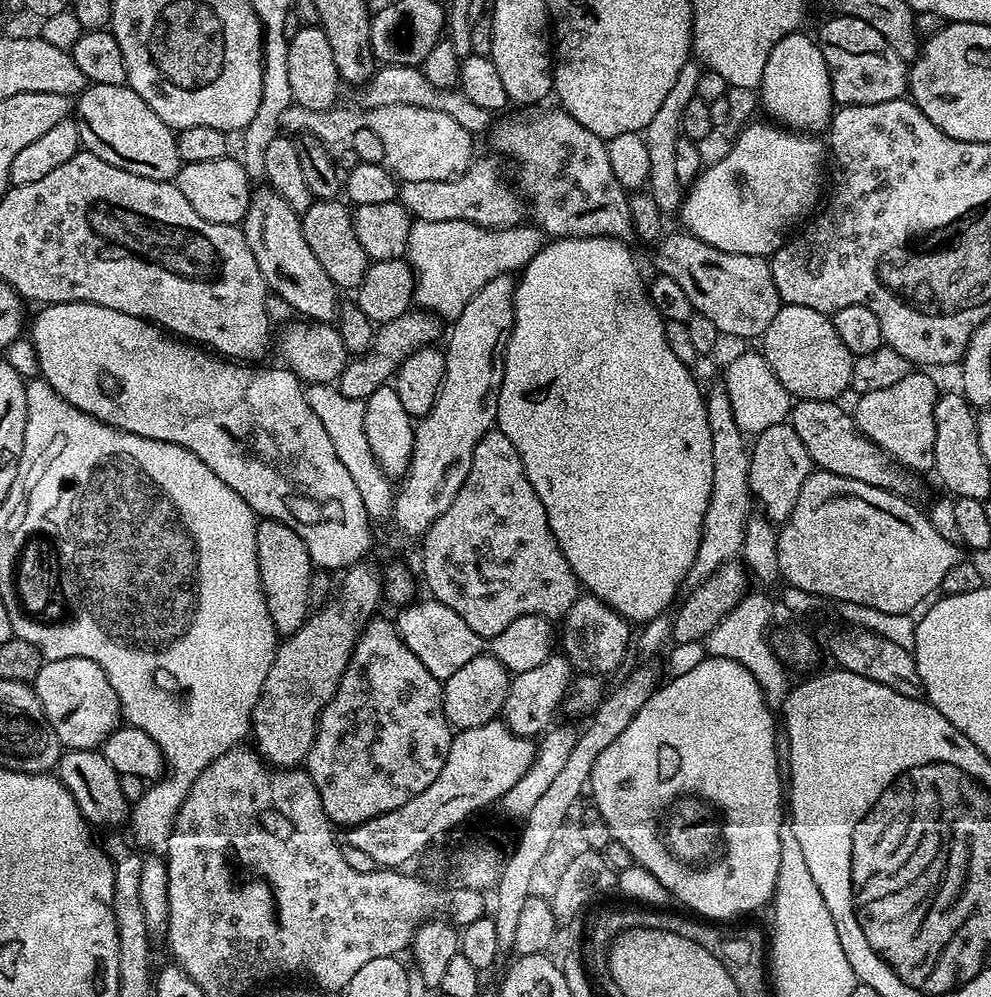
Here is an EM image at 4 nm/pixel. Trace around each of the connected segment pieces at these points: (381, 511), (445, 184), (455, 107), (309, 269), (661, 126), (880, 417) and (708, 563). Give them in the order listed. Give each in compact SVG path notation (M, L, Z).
M308 384L304 388L306 402L310 402L310 410L321 419L326 434L333 443L334 454L342 461L342 466L354 478L357 484L358 494L361 495L362 506L366 506L366 512L371 521L389 519L392 515L392 501L394 488L389 477L378 466L374 454L370 450L370 442L366 442L366 426L364 425L364 401L346 398L340 393L339 387L332 384Z
M492 158L475 159L460 176L450 180L401 181L397 187L397 200L416 220L470 221L484 228L517 227L525 215L523 199L502 178L497 162Z
M389 64L377 67L373 71L372 77L363 84L359 92L360 101L358 104L364 110L405 103L408 106L429 107L430 110L442 111L443 114L454 118L454 121L458 122L463 129L473 134L487 133L490 128L490 113L487 108L470 102L470 98L462 90L439 89L438 86L432 85L427 81L421 69L416 66Z
M263 187L253 193L240 223L258 270L261 270L269 289L282 297L291 311L297 311L304 315L301 317L315 323L333 323L337 319L339 289L307 245L299 213L271 187Z
M689 58L685 62L682 70L678 70L678 78L674 81L674 86L666 94L662 107L655 112L654 118L650 118L650 122L642 133L647 153L650 154L650 170L646 188L658 204L658 210L663 214L669 214L669 212L672 212L672 214L679 213L682 203L682 185L678 182L674 154L676 154L678 142L682 139L680 131L682 114L686 110L688 103L697 99L696 90L701 71L701 65L695 59Z
M912 370L908 376L898 380L894 386L883 387L882 390L870 390L861 395L856 401L854 419L856 428L863 436L870 438L883 452L888 453L901 468L912 474L920 472L931 473L936 467L934 462L934 406L938 389L936 384L927 376L927 371Z
M717 382L712 389L707 389L706 403L710 422L710 454L714 458L714 478L710 486L710 502L702 518L698 554L688 571L687 583L692 586L708 580L714 570L733 561L741 553L746 522L754 508L752 491L748 485L750 444L745 431L735 421L734 410L731 409L730 398L723 383Z

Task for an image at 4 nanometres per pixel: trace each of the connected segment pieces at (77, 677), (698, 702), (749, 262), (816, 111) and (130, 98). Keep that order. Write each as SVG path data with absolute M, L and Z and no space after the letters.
M58 658L45 660L34 681L36 697L50 722L52 732L58 734L65 749L99 749L104 739L122 720L120 699L110 686L110 678L90 658Z
M713 656L700 660L693 668L685 670L681 676L673 678L669 684L661 683L653 692L652 697L647 700L638 710L638 714L634 714L634 718L630 722L630 726L626 726L626 730L622 730L622 734L618 734L618 738L614 738L614 742L610 742L610 746L606 746L606 750L602 750L602 754L598 754L598 758L592 767L592 778L590 781L590 793L592 792L594 805L601 812L602 818L605 819L606 826L609 827L609 832L612 835L613 841L622 846L626 846L626 850L632 855L632 863L640 864L646 870L650 870L650 874L654 874L654 878L658 878L658 882L662 882L662 886L666 886L669 897L673 901L677 900L680 904L685 904L689 913L695 914L697 917L703 918L708 922L728 922L731 921L731 916L740 916L743 912L752 912L755 908L760 908L769 903L772 897L776 894L776 879L778 878L778 862L782 854L782 842L778 842L778 830L786 823L786 788L780 785L780 768L782 772L782 760L776 757L776 728L778 732L778 720L774 712L768 708L764 701L764 692L755 680L753 674L746 666L740 665L736 661L731 661L730 658L722 658Z
M679 230L673 236L665 235L663 239L655 245L656 264L661 273L670 278L674 278L674 282L678 282L678 286L682 286L682 290L686 293L686 298L690 298L693 309L701 312L706 318L710 318L710 322L714 322L714 326L725 337L728 336L756 336L763 337L766 326L770 326L770 322L774 322L774 314L778 314L778 310L782 306L780 295L778 294L778 286L774 286L774 274L772 273L771 263L763 256L751 256L750 254L730 254L726 250L718 250L714 246L710 246L706 242L702 242L697 236L691 236L687 230Z
M804 30L786 34L786 38L779 40L774 50L770 50L770 58L766 58L766 70L762 70L758 95L768 115L765 117L771 118L777 125L805 134L819 133L819 128L820 131L827 129L832 119L834 101L826 58L822 58L819 43L813 37L811 40Z
M88 84L74 104L74 119L80 126L80 142L87 151L92 152L102 162L130 170L151 180L175 181L176 173L182 167L182 161L176 145L176 132L133 88L124 84L102 86Z

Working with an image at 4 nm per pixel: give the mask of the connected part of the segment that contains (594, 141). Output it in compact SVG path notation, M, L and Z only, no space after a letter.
M536 106L525 116L512 116L491 125L492 144L504 156L520 163L519 191L526 201L537 225L549 237L566 236L610 236L627 237L633 231L631 210L628 205L630 196L618 178L614 176L610 159L607 158L608 145L598 134L590 134L569 112L559 106Z

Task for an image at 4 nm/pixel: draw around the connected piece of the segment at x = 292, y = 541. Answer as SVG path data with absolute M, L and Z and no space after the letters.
M261 519L256 526L256 549L258 550L258 574L277 633L287 638L295 634L310 615L308 591L312 588L314 565L302 538L277 520Z

